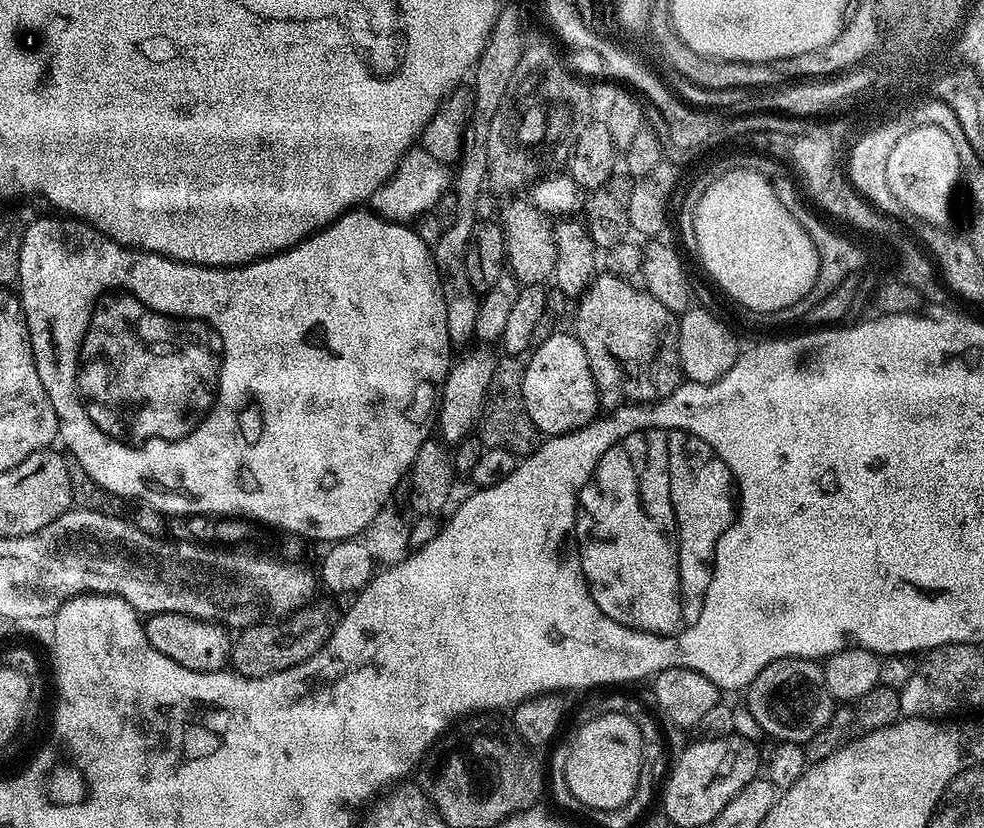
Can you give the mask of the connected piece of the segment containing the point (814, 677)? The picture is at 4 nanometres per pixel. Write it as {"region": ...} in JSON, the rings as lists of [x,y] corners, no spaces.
{"region":[[[775,660],[766,665],[753,678],[746,689],[746,707],[754,718],[758,718],[758,726],[773,741],[789,740],[803,745],[826,722],[830,722],[834,711],[834,701],[824,684],[824,670],[819,663],[810,660]]]}

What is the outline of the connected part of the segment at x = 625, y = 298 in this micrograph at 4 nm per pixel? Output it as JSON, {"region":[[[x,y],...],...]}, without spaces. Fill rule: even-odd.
{"region":[[[597,275],[577,304],[574,335],[586,350],[592,376],[600,388],[622,390],[632,402],[655,402],[665,400],[680,387],[677,313],[662,306],[647,290],[634,290],[623,275]]]}

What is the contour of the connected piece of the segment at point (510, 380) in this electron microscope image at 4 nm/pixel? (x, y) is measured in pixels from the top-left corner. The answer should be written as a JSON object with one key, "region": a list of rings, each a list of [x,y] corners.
{"region":[[[504,354],[497,359],[494,378],[490,378],[478,425],[478,435],[484,448],[506,450],[517,458],[529,456],[534,450],[538,450],[542,443],[542,433],[534,426],[522,398],[523,377],[524,369],[517,357]]]}

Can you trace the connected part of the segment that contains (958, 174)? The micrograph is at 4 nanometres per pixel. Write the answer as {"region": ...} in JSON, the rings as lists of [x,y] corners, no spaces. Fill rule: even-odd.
{"region":[[[938,124],[920,125],[917,132],[902,134],[898,138],[897,145],[890,153],[886,161],[886,184],[887,191],[909,212],[920,220],[932,224],[928,226],[944,226],[948,215],[952,212],[952,195],[956,192],[956,183],[959,185],[962,180],[962,169],[958,158],[958,149],[950,139],[950,134],[944,133]]]}

